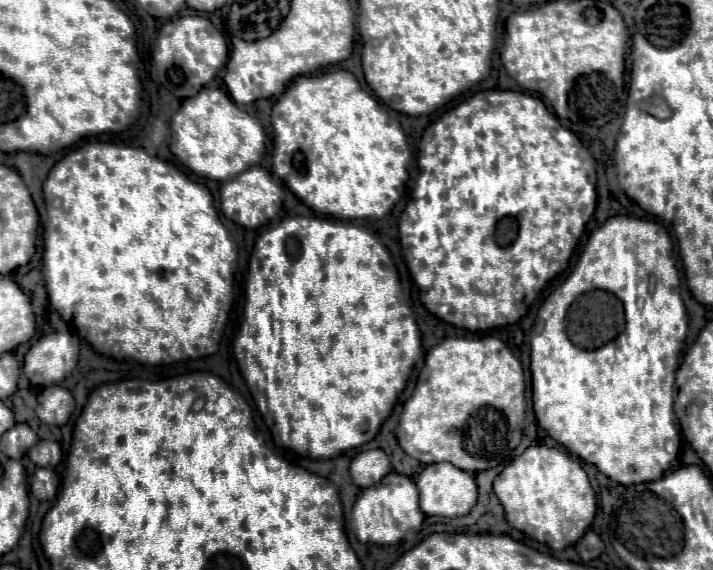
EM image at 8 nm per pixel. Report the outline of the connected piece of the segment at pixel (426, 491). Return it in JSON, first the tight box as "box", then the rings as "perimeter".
{"box":[418,462,478,518],"perimeter":[[[440,462],[440,464],[430,464],[422,470],[418,482],[420,490],[420,508],[428,516],[446,516],[446,518],[456,518],[468,514],[478,498],[478,486],[474,474],[468,474],[450,462]]]}

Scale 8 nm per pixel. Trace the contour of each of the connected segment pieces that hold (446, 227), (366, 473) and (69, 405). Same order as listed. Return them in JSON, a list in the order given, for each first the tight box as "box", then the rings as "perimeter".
[{"box":[399,89,597,332],"perimeter":[[[492,89],[474,94],[445,112],[440,120],[432,122],[422,134],[416,161],[415,169],[412,168],[409,175],[420,176],[412,188],[406,210],[400,216],[399,240],[402,252],[406,254],[408,270],[420,290],[422,304],[444,322],[450,322],[458,328],[466,328],[472,332],[492,330],[518,322],[528,312],[528,306],[536,300],[546,282],[552,280],[554,276],[558,277],[568,268],[579,240],[584,235],[588,220],[592,218],[597,206],[596,160],[582,146],[578,136],[568,128],[564,128],[558,122],[558,118],[548,112],[548,108],[540,98],[512,90]]]},{"box":[350,450,390,488],"perimeter":[[[384,450],[360,452],[352,458],[352,464],[350,464],[352,482],[360,488],[368,488],[380,482],[380,478],[384,478],[384,474],[388,472],[390,472],[390,460]]]},{"box":[36,386,74,426],"perimeter":[[[46,386],[40,394],[38,394],[38,406],[36,406],[36,416],[50,426],[62,426],[68,422],[70,414],[74,410],[74,398],[72,394],[58,386]]]}]

